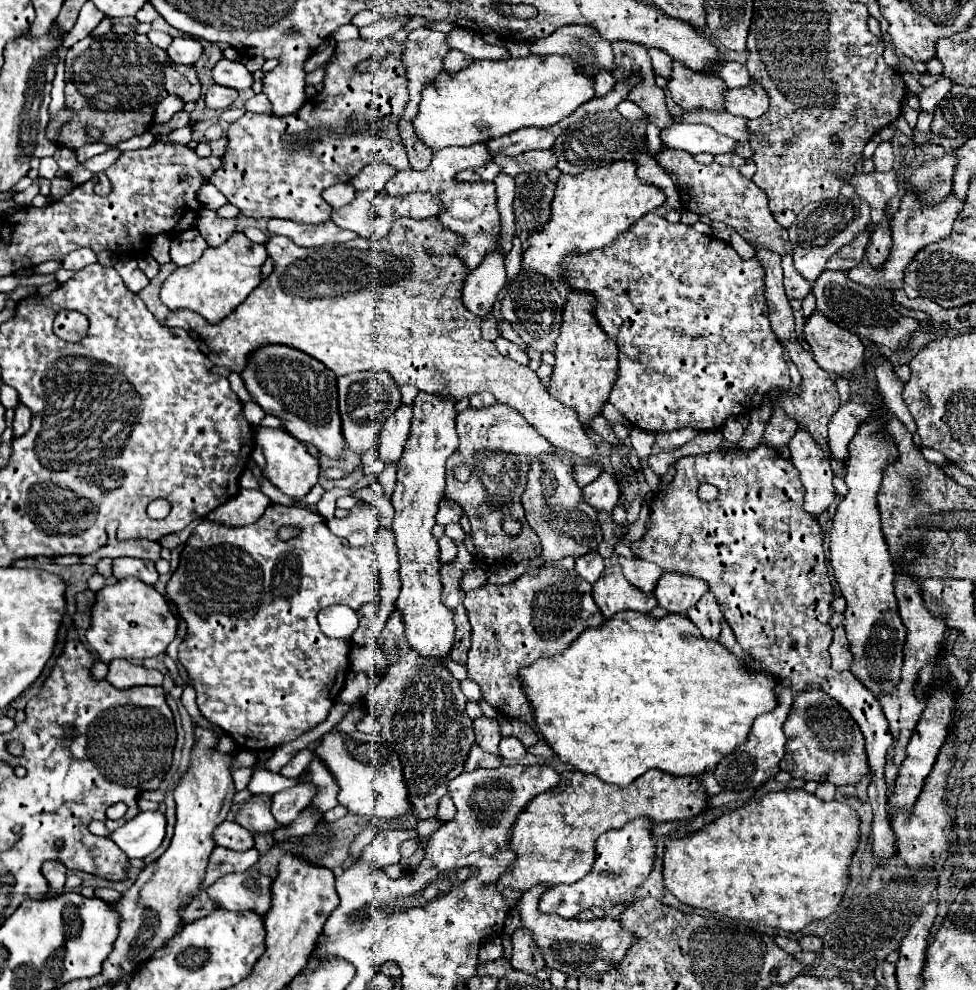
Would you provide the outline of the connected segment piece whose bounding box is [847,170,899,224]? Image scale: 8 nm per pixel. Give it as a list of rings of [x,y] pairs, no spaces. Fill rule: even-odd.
[[[895,170],[871,172],[871,174],[853,174],[847,182],[853,184],[857,196],[867,200],[867,204],[871,206],[873,224],[879,224],[885,218],[889,218],[887,216],[887,202],[891,202],[891,198],[895,196],[895,190],[899,190]]]

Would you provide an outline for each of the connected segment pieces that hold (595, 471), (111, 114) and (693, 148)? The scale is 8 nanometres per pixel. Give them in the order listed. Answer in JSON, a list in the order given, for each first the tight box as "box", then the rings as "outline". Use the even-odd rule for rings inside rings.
[{"box":[575,463,603,486],"outline":[[[600,463],[592,464],[575,464],[575,482],[579,486],[589,484],[593,478],[597,478],[603,472]]]},{"box":[59,32,201,150],"outline":[[[113,32],[101,38],[83,38],[75,46],[67,50],[65,56],[65,108],[73,112],[73,118],[63,124],[59,132],[59,142],[71,150],[77,150],[91,142],[89,134],[85,132],[87,126],[95,126],[101,130],[99,142],[107,146],[115,146],[119,142],[129,140],[135,134],[143,134],[153,124],[153,112],[157,104],[165,96],[177,96],[183,102],[197,102],[201,96],[201,82],[195,74],[193,66],[177,66],[173,64],[167,54],[153,46],[147,36],[141,34],[123,34],[117,36]]]},{"box":[661,122,735,154],"outline":[[[673,122],[671,128],[661,130],[661,142],[667,148],[675,150],[685,150],[689,154],[723,154],[723,152],[733,152],[735,150],[735,140],[717,134],[713,128],[705,124],[683,124],[683,122]]]}]

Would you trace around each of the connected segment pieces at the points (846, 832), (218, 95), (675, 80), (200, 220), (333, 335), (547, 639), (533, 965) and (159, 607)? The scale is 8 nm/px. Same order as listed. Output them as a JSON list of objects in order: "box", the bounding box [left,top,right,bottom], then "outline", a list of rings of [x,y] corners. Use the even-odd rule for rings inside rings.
[{"box":[663,790,859,932],"outline":[[[805,790],[769,792],[687,838],[669,840],[663,856],[665,888],[695,908],[801,932],[841,904],[857,846],[859,814],[851,806],[819,800]]]},{"box":[205,84,239,108],"outline":[[[213,84],[205,94],[205,106],[207,108],[229,108],[229,104],[239,96],[237,90],[231,90],[229,86]]]},{"box":[667,62,727,110],"outline":[[[673,62],[673,72],[667,84],[677,106],[683,110],[719,110],[723,108],[723,90],[727,84],[713,74],[693,72],[681,62]]]},{"box":[197,208,235,248],"outline":[[[203,208],[197,216],[197,228],[207,244],[215,248],[221,246],[235,232],[235,220],[219,220],[215,212]]]},{"box":[165,218,597,460],"outline":[[[399,218],[393,222],[389,234],[379,240],[379,250],[375,250],[371,242],[373,240],[369,238],[355,238],[335,246],[301,248],[289,242],[289,238],[273,236],[265,244],[275,262],[273,272],[223,322],[209,324],[197,312],[177,310],[167,316],[165,324],[185,328],[197,342],[199,350],[215,366],[225,366],[233,372],[243,370],[251,350],[263,344],[287,344],[317,358],[337,376],[359,370],[385,370],[399,386],[411,384],[421,392],[451,398],[455,402],[479,392],[491,392],[497,402],[517,410],[555,448],[585,460],[595,454],[597,446],[579,422],[575,410],[551,398],[529,366],[521,366],[511,358],[501,356],[493,342],[481,338],[481,318],[475,318],[461,300],[467,266],[463,266],[463,260],[457,256],[459,242],[463,242],[459,234],[447,230],[447,226],[443,226],[437,218]]]},{"box":[463,568,605,734],"outline":[[[533,568],[511,584],[485,584],[477,590],[469,590],[463,604],[473,628],[467,678],[479,684],[483,698],[505,718],[517,718],[539,734],[519,670],[563,652],[583,630],[599,628],[605,622],[591,598],[591,584],[579,578],[575,570]],[[521,626],[527,626],[527,638],[519,636]]]},{"box":[511,930,545,974],"outline":[[[515,930],[511,940],[513,940],[513,956],[511,956],[513,968],[527,974],[537,974],[541,970],[541,964],[545,964],[545,960],[537,952],[531,934],[527,930]]]},{"box":[85,578,179,662],"outline":[[[125,578],[97,592],[91,612],[91,628],[87,630],[85,638],[103,662],[113,658],[145,660],[163,654],[175,640],[177,628],[179,620],[173,616],[163,594],[159,594],[153,586],[139,582],[137,578]]]}]

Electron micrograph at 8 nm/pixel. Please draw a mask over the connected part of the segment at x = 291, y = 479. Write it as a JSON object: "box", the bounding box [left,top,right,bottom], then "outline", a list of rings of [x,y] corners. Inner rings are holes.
{"box":[255,426,319,500],"outline":[[[257,426],[255,428],[255,444],[263,448],[263,454],[267,460],[267,468],[265,468],[263,476],[269,478],[283,494],[291,496],[293,500],[299,500],[301,496],[305,496],[311,490],[311,486],[317,484],[319,460],[307,452],[305,444],[301,444],[297,438],[287,434],[287,430]]]}

